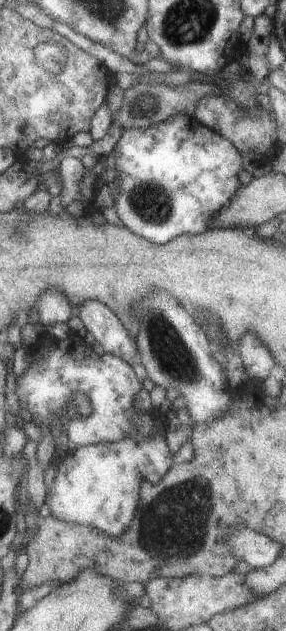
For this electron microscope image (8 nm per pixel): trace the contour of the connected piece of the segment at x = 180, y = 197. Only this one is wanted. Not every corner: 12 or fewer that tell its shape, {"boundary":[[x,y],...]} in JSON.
{"boundary":[[195,118],[123,129],[113,211],[154,244],[207,231],[241,187]]}

